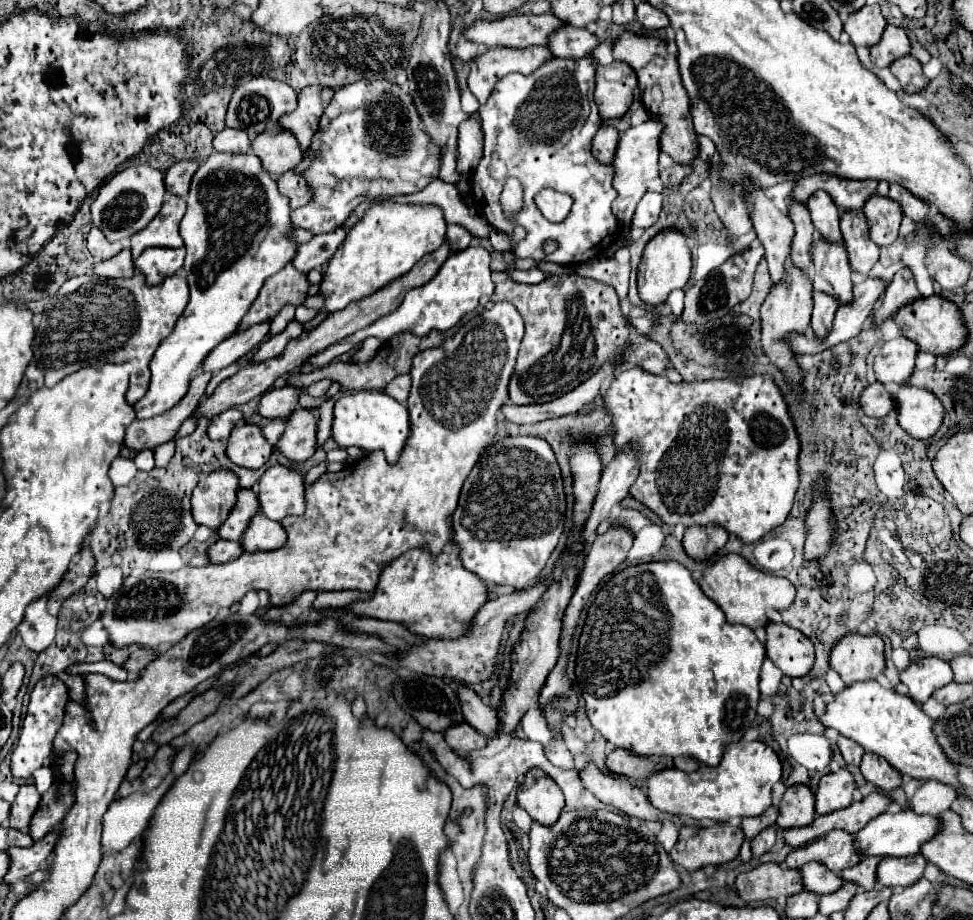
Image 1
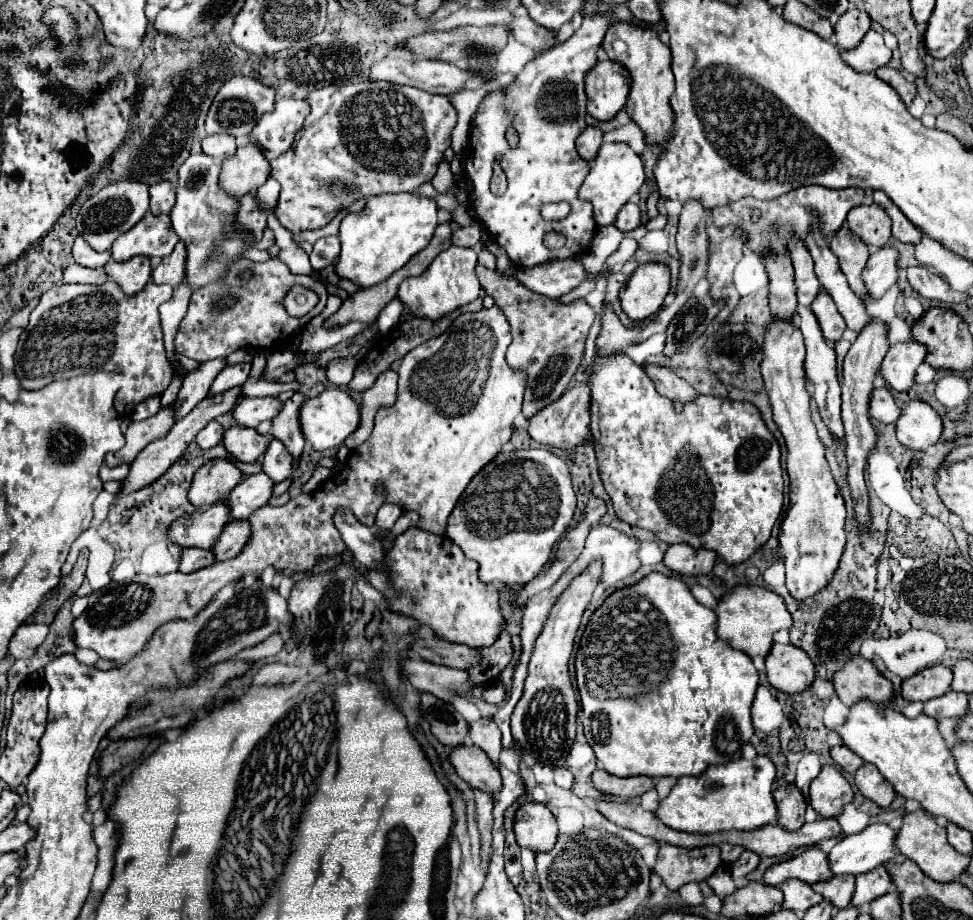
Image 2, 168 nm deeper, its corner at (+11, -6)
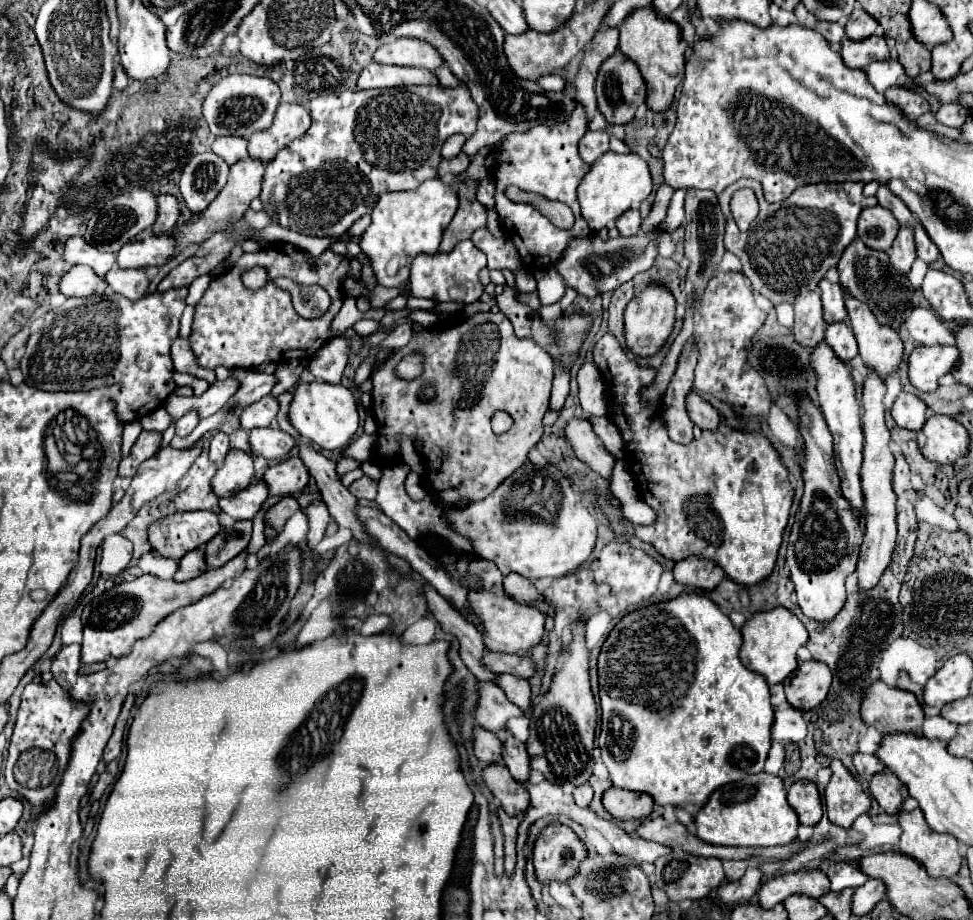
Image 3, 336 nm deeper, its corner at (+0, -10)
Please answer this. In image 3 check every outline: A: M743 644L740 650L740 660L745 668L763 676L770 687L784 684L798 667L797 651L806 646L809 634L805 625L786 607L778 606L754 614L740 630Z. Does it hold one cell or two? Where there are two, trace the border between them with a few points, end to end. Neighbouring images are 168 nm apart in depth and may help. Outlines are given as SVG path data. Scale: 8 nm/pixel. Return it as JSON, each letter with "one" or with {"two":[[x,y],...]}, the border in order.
{"A":"one"}

